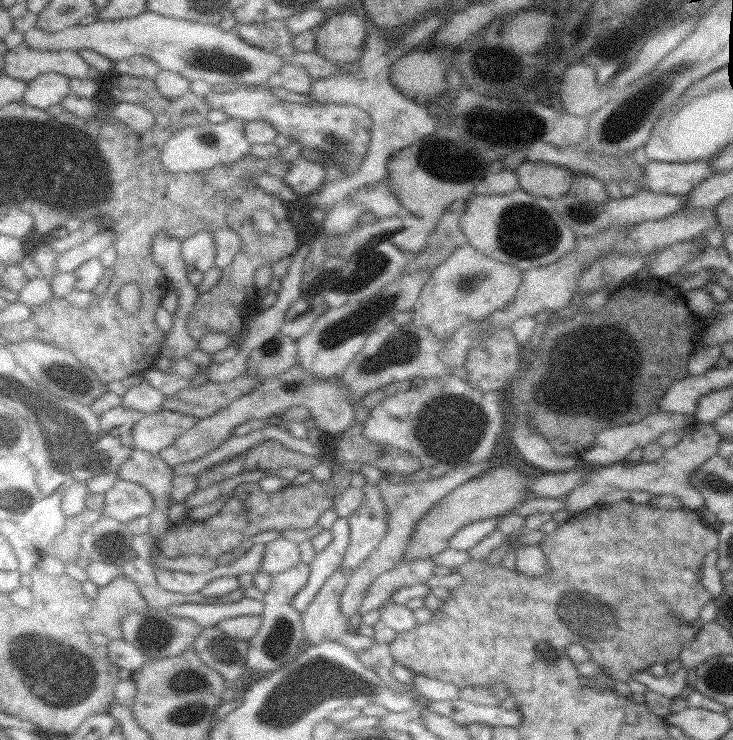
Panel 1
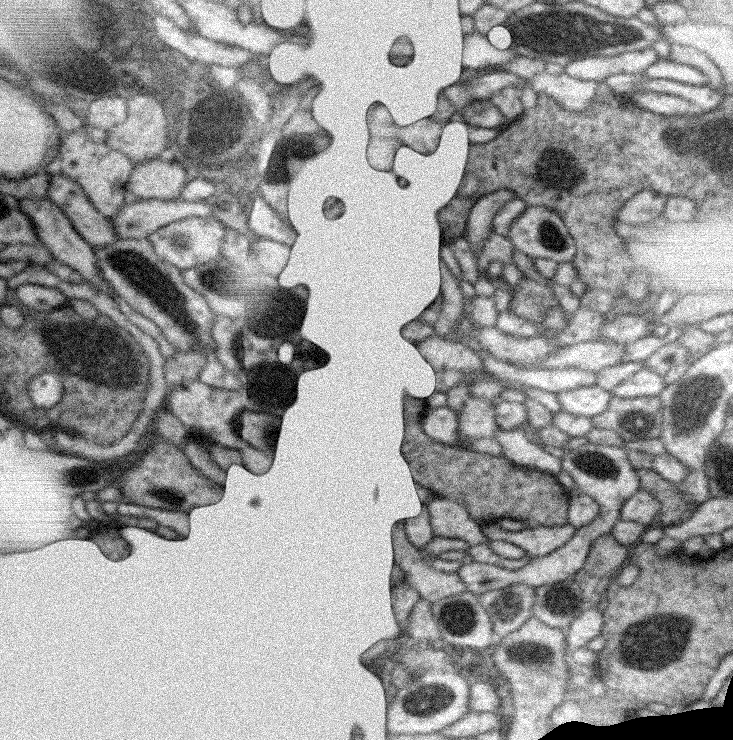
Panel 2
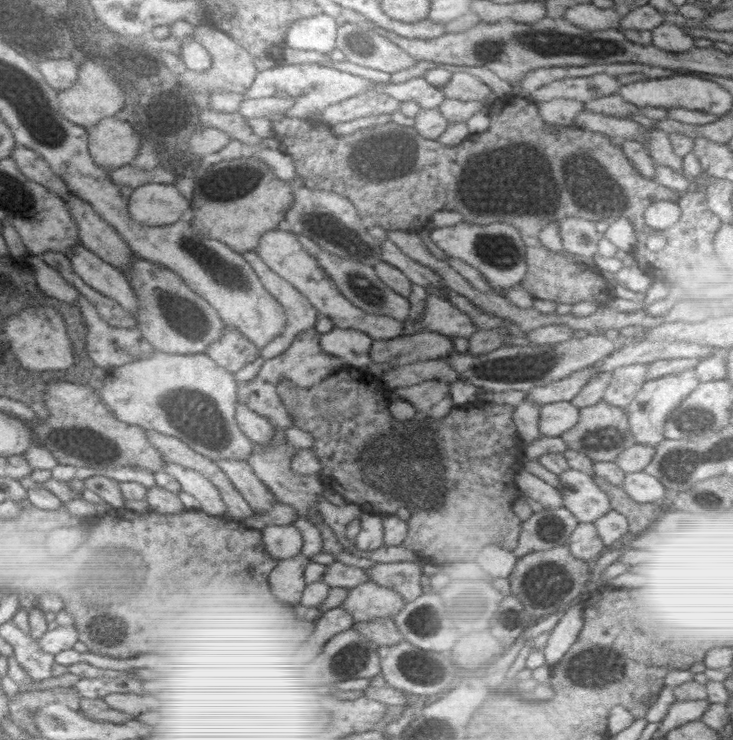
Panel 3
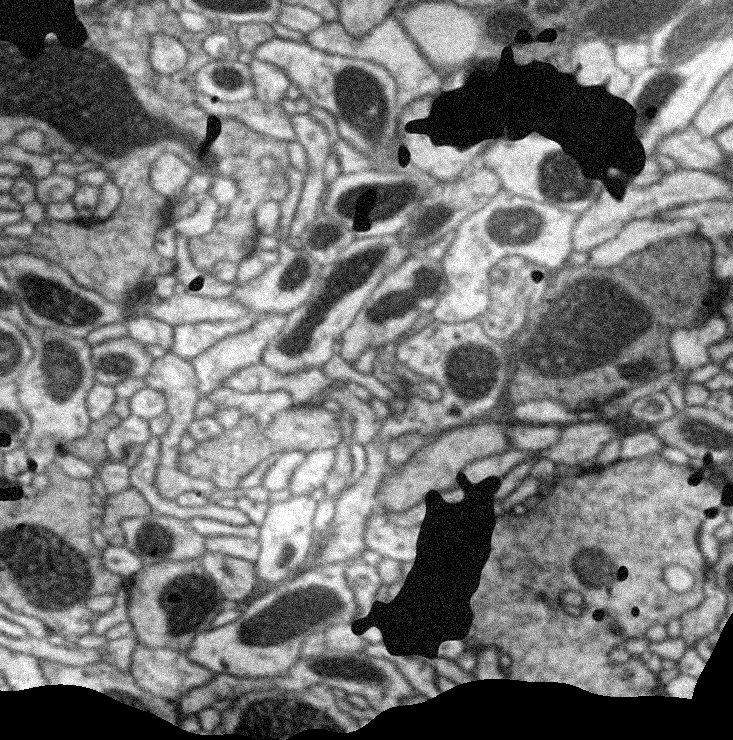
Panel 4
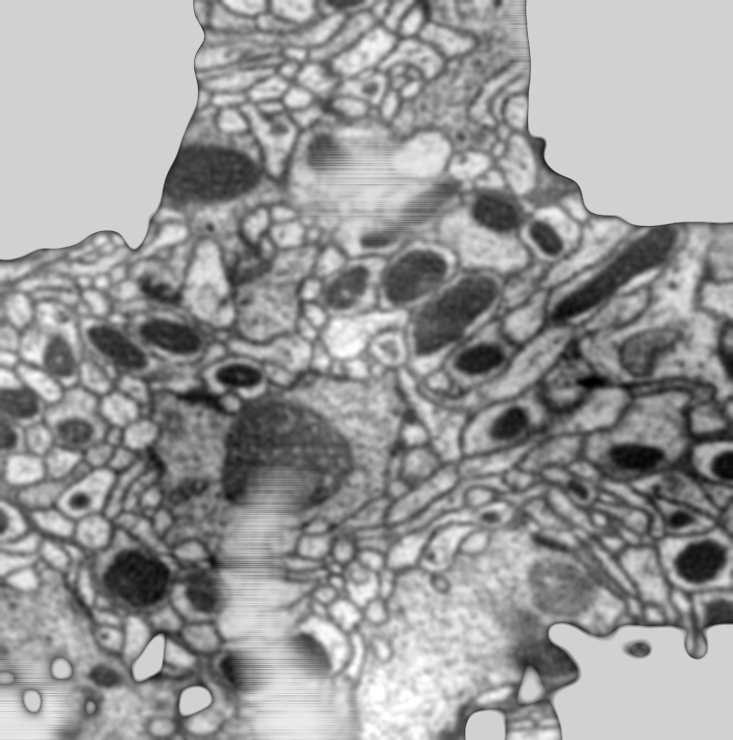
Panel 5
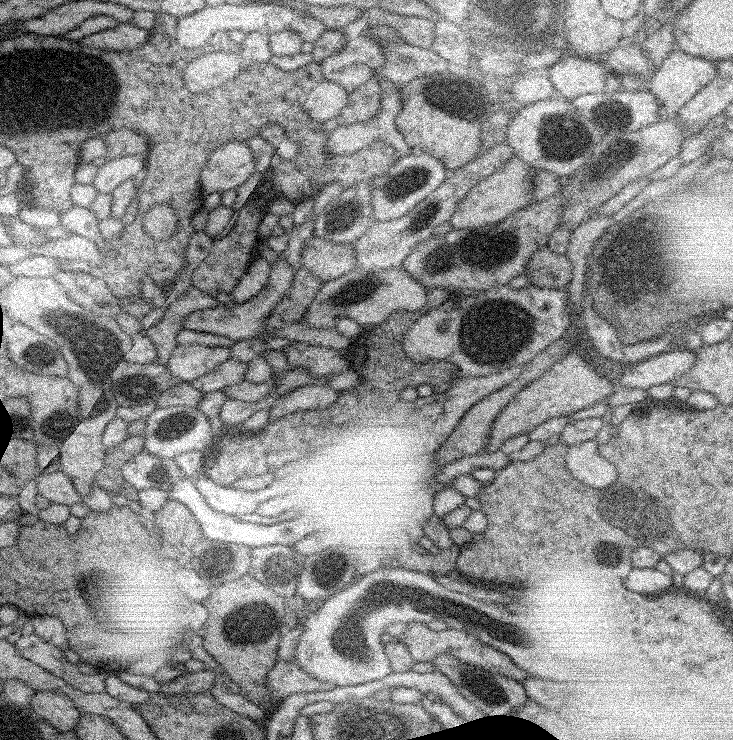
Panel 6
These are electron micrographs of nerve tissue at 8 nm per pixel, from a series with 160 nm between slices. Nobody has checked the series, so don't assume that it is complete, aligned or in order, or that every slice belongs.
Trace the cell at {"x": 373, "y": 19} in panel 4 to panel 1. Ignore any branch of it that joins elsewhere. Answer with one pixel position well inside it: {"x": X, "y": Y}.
{"x": 342, "y": 38}

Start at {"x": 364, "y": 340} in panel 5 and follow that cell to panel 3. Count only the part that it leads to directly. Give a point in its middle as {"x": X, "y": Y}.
{"x": 301, "y": 316}

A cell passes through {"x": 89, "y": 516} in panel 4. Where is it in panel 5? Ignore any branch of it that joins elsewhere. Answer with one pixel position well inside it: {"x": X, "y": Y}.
{"x": 46, "y": 637}

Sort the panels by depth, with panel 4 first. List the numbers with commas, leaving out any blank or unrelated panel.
4, 1, 6, 2, 3, 5

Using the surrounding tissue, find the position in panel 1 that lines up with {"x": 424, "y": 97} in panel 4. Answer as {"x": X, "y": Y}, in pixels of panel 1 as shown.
{"x": 406, "y": 142}

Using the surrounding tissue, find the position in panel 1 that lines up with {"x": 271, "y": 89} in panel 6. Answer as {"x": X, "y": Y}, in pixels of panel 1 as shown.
{"x": 249, "y": 171}

